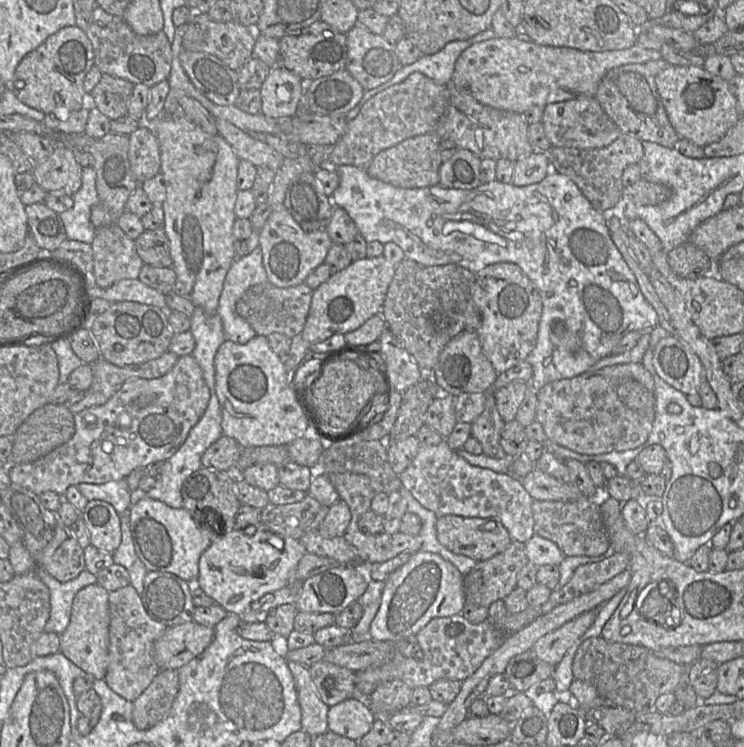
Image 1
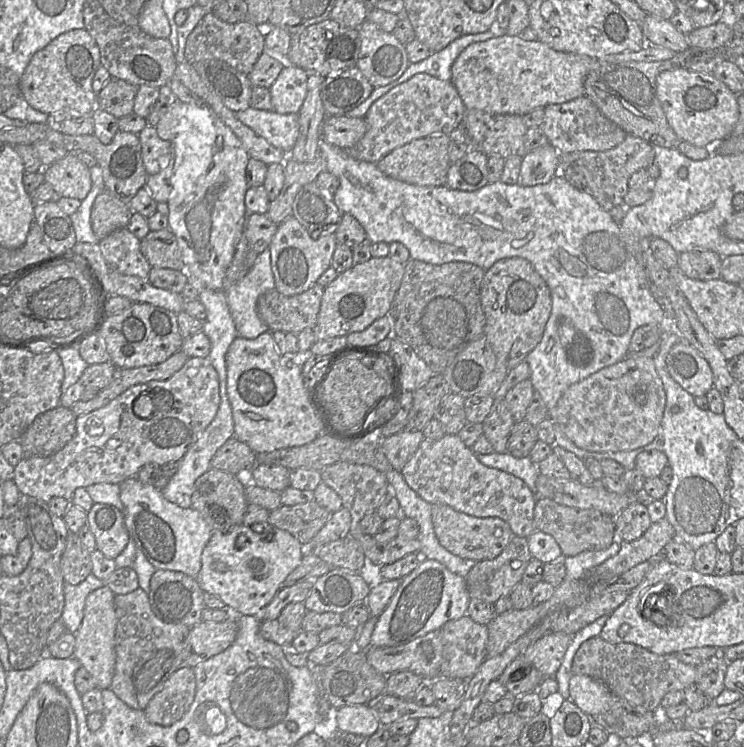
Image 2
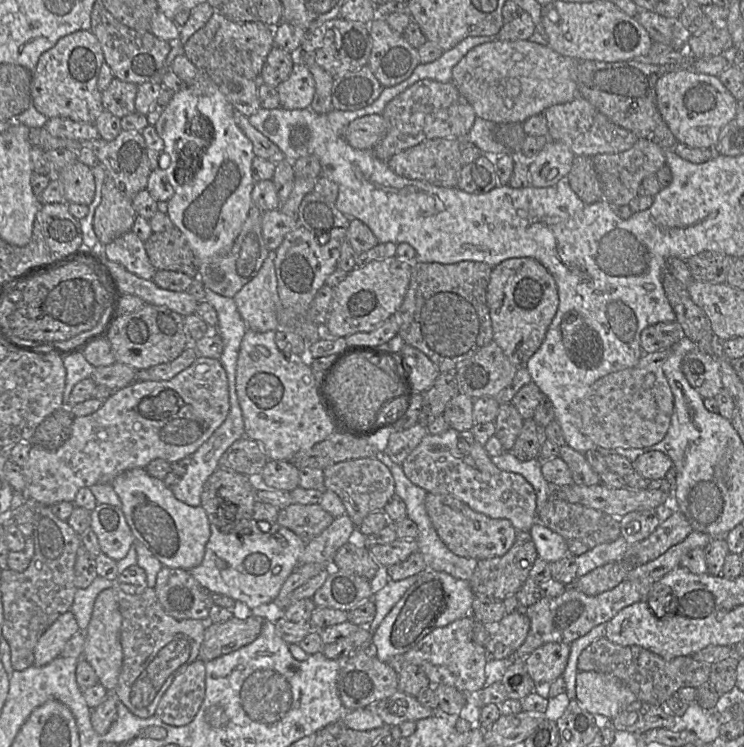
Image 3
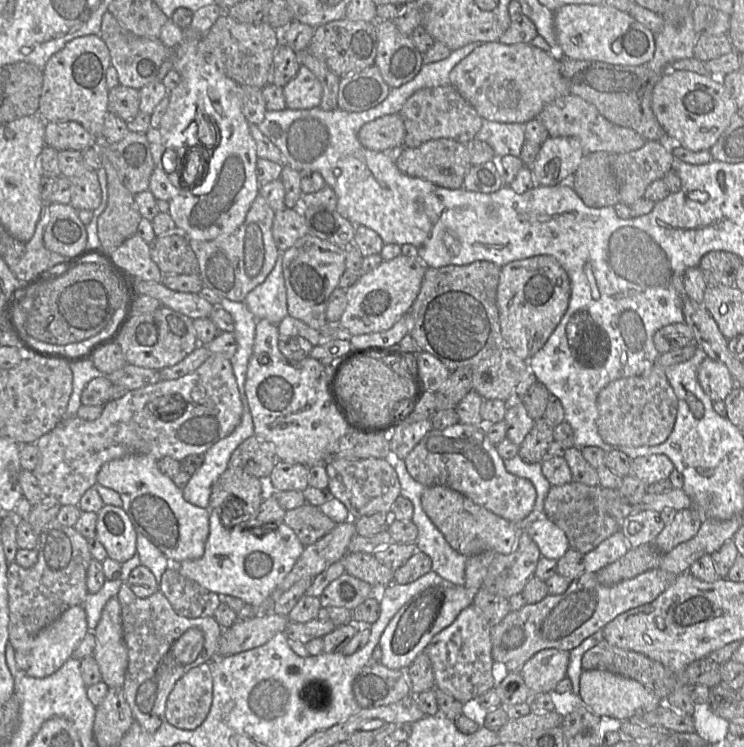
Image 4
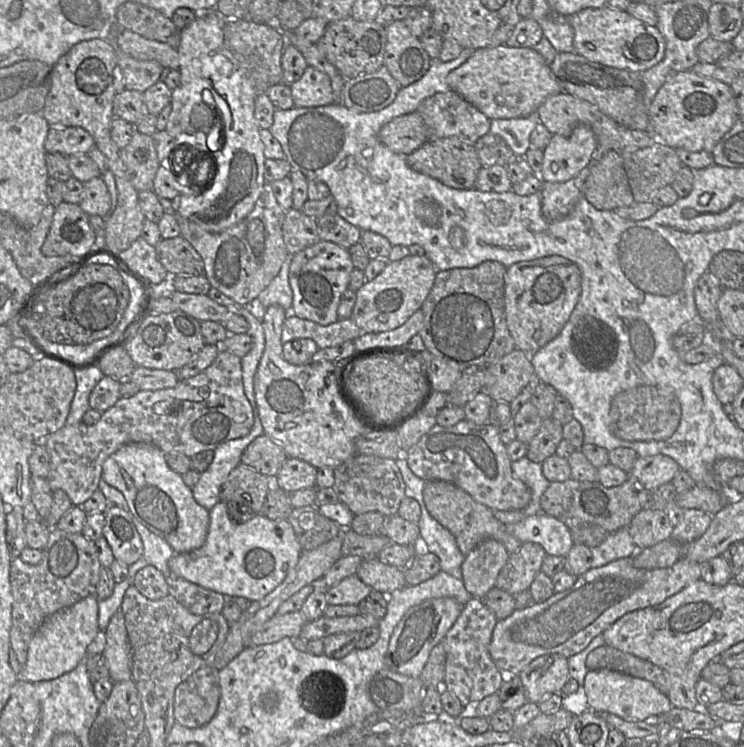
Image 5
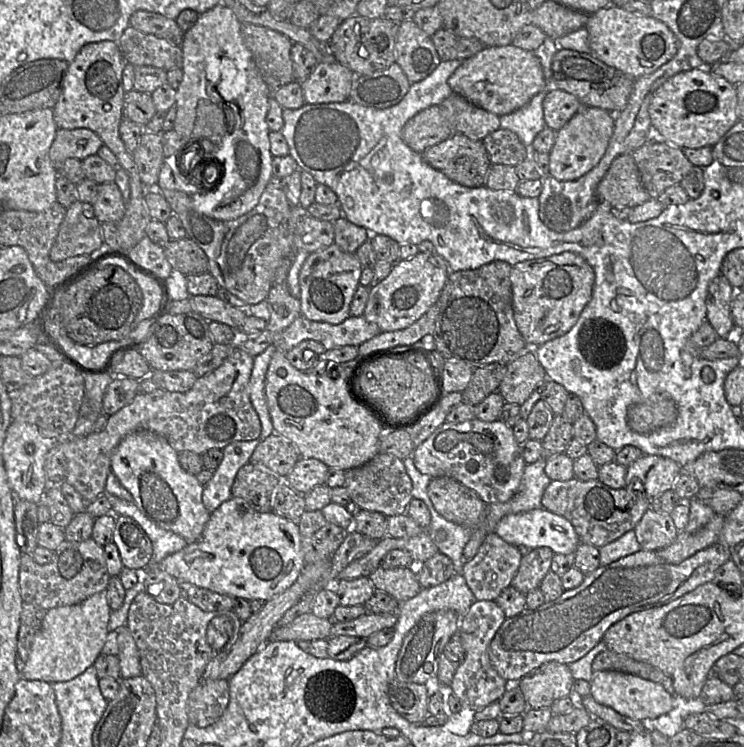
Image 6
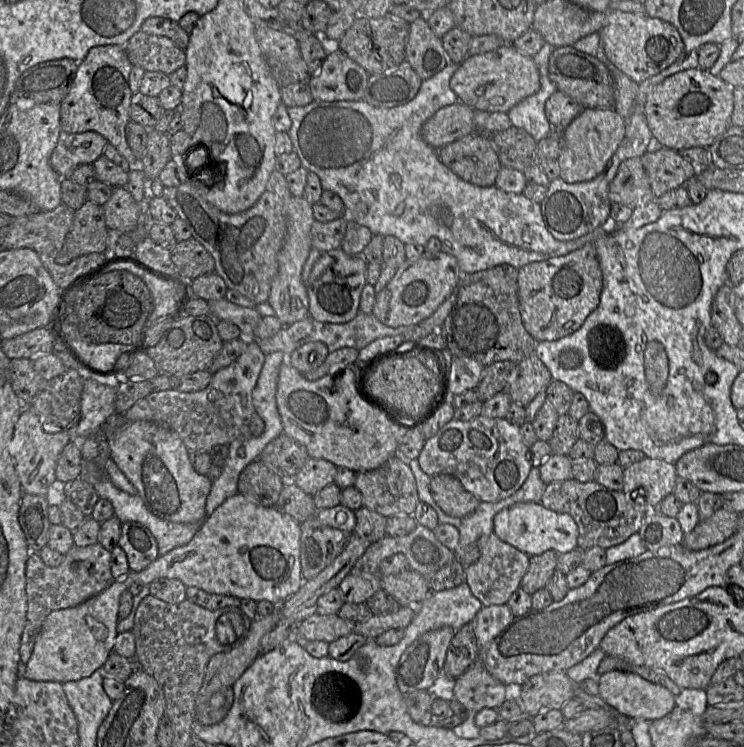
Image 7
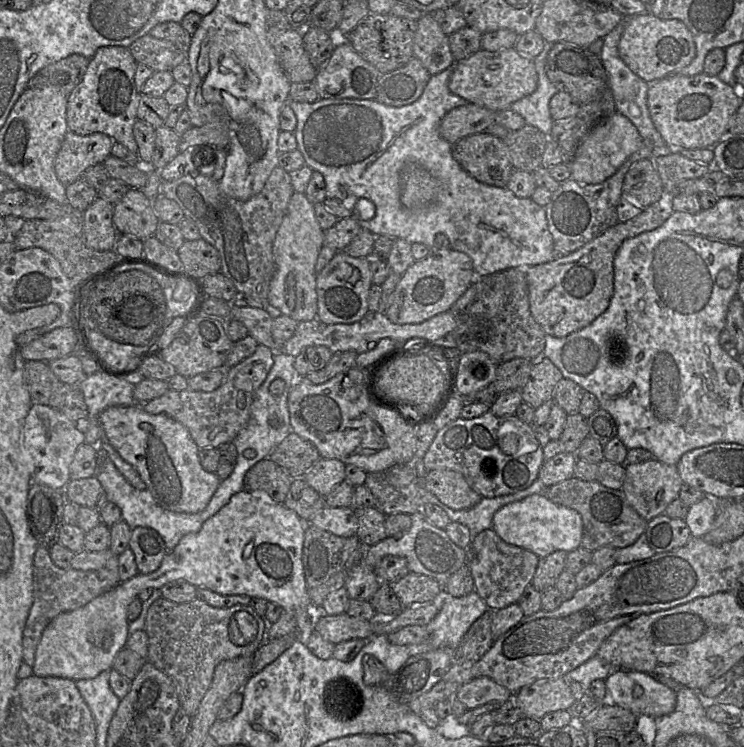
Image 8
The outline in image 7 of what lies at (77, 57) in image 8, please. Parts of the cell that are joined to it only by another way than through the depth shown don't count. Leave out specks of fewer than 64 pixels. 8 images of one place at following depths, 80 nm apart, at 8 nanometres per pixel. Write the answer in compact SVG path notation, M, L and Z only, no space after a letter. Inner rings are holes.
M61 58L25 70L15 84L10 104L27 109L36 104L61 103L71 87L79 62Z

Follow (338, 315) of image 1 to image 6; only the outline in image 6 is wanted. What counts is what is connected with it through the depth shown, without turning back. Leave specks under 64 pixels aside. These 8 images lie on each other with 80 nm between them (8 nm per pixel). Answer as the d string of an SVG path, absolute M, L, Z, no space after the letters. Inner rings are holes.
M419 252L411 258L399 260L393 264L390 274L376 286L370 288L363 316L369 322L376 323L382 332L404 329L416 322L438 300L450 273L447 261L434 252Z

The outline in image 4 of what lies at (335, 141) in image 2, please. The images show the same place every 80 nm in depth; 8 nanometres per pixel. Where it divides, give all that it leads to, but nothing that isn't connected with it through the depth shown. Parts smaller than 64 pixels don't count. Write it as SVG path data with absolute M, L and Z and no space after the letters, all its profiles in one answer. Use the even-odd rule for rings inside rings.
M398 113L367 122L358 132L361 145L373 151L396 153L403 148L404 138L405 126Z

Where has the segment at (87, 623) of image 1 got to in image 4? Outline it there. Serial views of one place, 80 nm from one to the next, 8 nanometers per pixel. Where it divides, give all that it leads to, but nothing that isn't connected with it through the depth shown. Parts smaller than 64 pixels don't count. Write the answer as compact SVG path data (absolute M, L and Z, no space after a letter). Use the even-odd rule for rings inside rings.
M117 596L106 602L100 620L92 632L95 637L92 656L99 666L101 681L109 688L122 687L128 666L128 653Z

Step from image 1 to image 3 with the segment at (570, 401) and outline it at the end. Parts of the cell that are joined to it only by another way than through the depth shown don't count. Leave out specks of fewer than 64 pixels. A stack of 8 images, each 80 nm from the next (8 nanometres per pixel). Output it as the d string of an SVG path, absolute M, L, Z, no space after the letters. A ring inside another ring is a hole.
M672 349L644 353L634 367L610 373L595 381L580 403L581 432L602 448L645 448L662 441L674 410L674 396L662 369L671 353Z

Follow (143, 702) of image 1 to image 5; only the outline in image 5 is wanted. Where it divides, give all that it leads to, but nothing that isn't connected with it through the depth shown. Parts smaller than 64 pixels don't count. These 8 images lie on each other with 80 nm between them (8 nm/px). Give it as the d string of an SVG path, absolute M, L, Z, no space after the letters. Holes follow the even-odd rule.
M211 666L201 667L175 689L175 723L187 728L206 725L216 714L219 698L218 670Z

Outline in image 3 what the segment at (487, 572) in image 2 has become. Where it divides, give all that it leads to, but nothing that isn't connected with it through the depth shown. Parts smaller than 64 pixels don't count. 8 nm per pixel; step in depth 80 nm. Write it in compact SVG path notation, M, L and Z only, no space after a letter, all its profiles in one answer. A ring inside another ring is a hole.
M517 531L515 542L506 554L480 560L469 580L472 592L503 601L514 595L529 577L529 572L538 558L535 544L529 532Z

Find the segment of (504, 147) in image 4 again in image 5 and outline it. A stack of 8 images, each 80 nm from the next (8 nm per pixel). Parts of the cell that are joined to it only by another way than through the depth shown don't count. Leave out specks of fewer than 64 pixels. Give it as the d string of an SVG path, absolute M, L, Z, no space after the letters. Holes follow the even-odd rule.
M537 111L525 118L492 119L490 120L489 133L501 137L515 155L522 157L531 147L530 135L538 123L539 118Z

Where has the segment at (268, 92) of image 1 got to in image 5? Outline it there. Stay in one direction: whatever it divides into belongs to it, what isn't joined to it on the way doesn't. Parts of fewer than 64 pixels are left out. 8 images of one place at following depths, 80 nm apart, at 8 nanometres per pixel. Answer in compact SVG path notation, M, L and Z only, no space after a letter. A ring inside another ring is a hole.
M308 66L302 76L290 85L294 107L317 107L336 103L330 78Z

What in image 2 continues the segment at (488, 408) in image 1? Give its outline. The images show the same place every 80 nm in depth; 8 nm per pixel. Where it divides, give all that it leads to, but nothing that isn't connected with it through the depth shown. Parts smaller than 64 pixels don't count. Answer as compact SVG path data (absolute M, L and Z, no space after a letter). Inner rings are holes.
M494 398L489 415L482 422L483 435L496 453L507 452L507 440L515 423L504 399Z

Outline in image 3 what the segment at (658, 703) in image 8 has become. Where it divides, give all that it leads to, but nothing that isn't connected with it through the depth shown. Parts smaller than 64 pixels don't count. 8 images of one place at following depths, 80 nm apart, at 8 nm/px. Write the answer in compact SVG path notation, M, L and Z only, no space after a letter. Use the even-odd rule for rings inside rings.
M578 671L575 690L576 701L583 709L608 719L638 701L635 694L618 678L594 671Z

